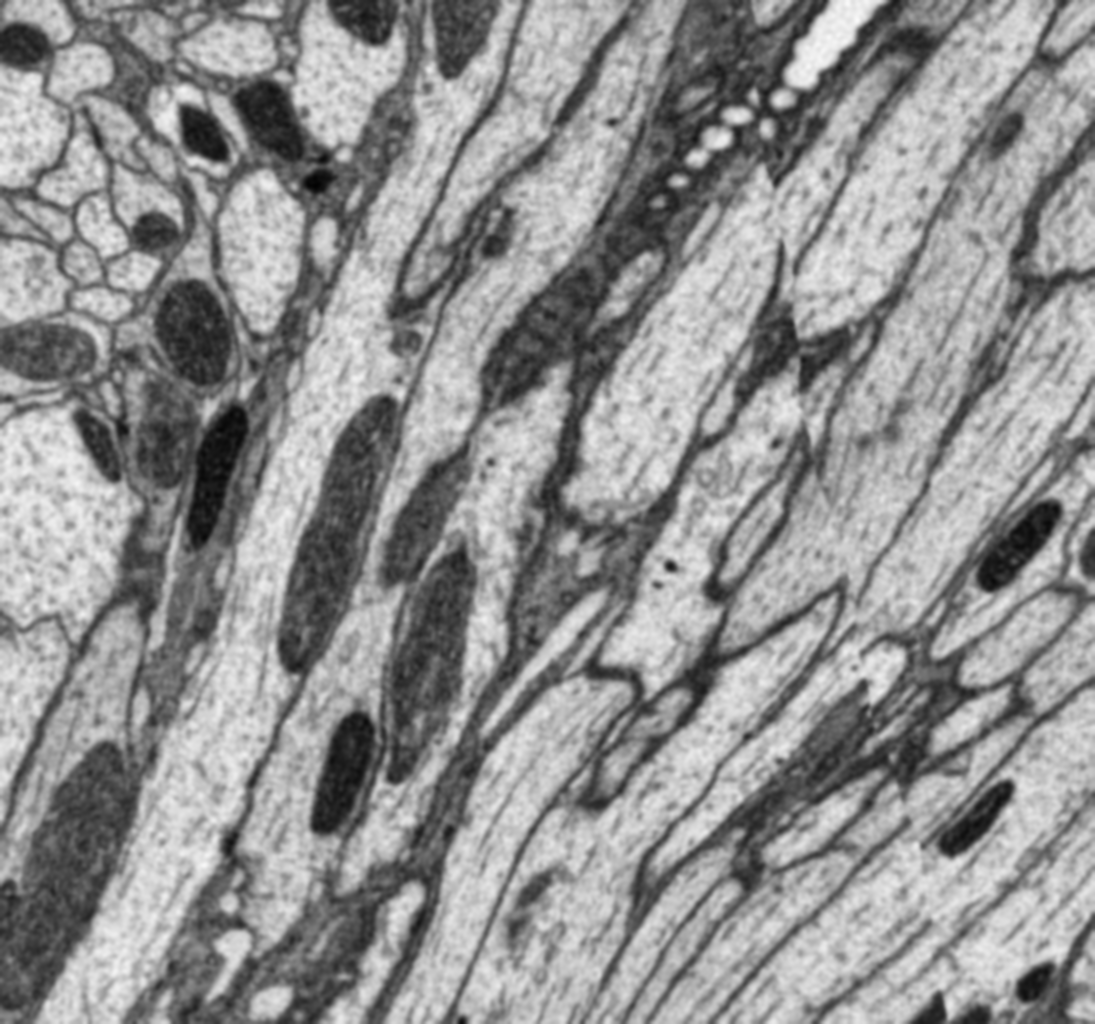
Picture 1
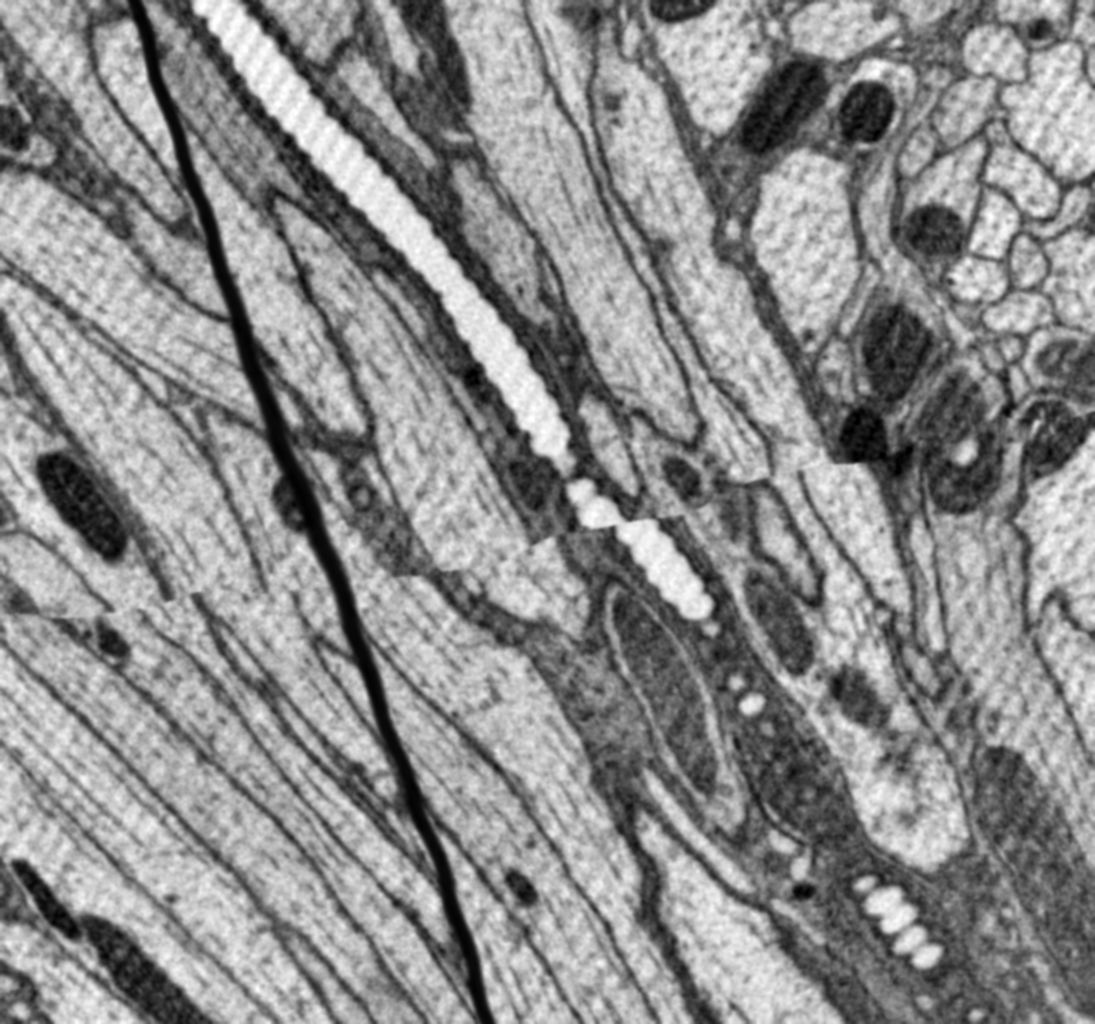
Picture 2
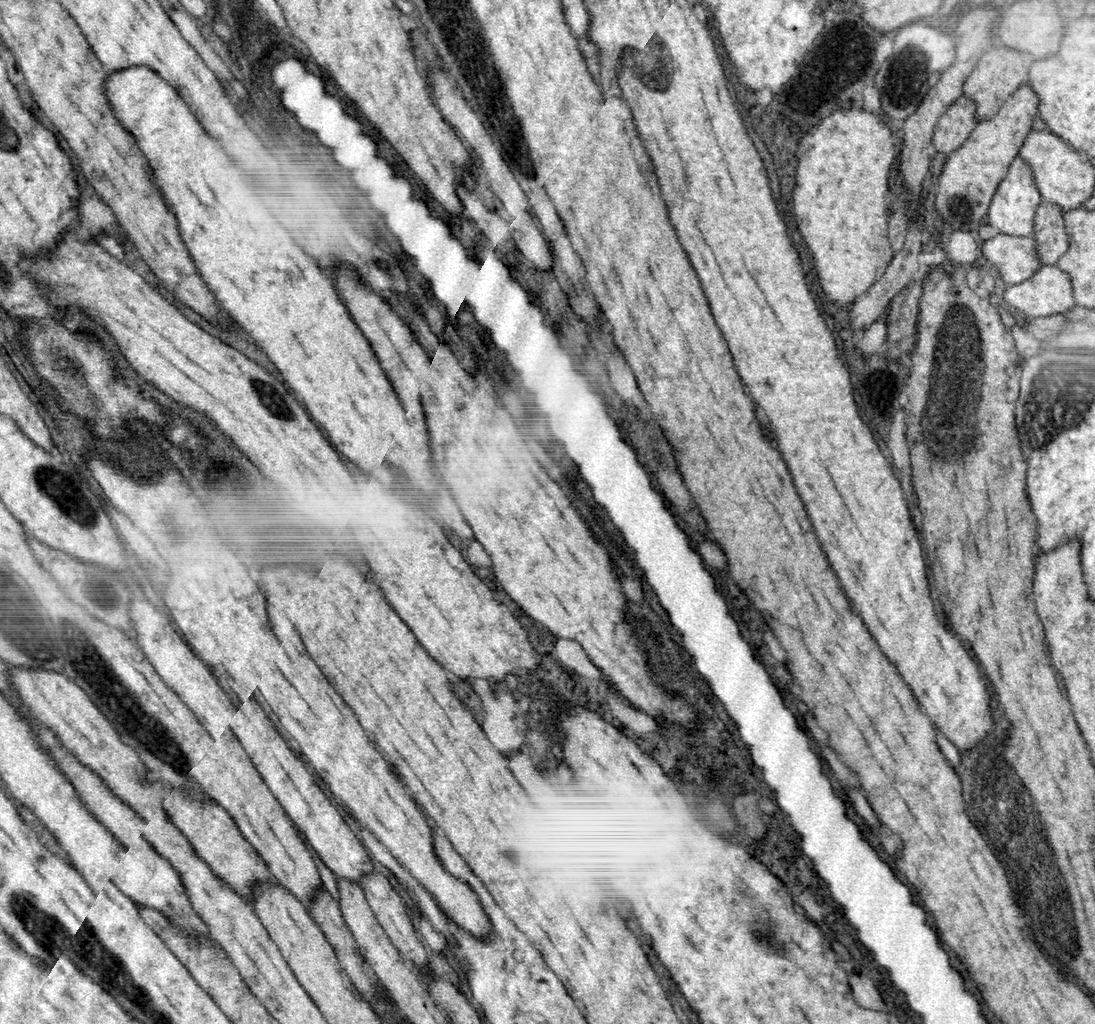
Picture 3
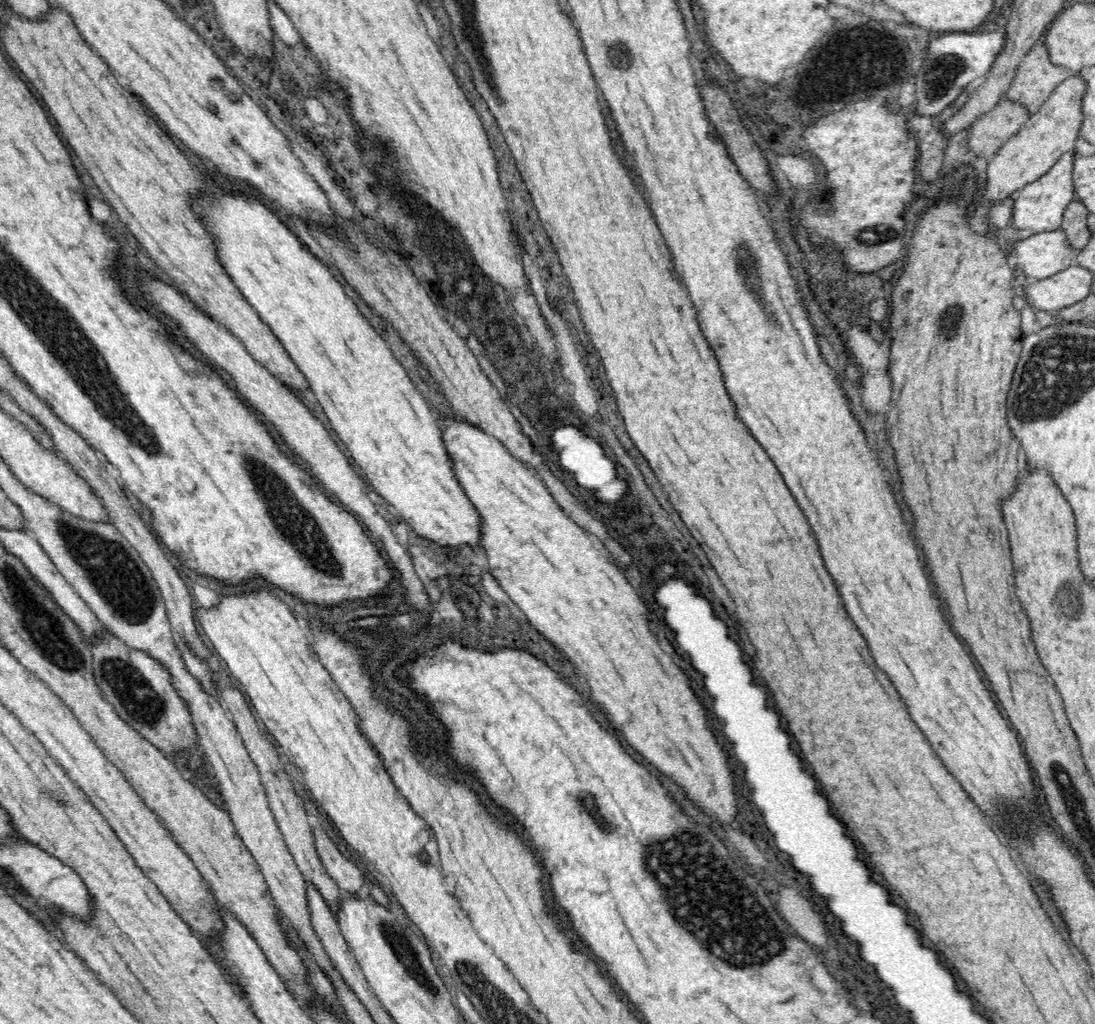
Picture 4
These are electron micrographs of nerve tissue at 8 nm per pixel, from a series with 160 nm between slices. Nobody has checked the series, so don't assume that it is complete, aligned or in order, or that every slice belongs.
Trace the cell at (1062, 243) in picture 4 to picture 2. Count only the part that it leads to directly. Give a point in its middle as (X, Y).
(976, 280)

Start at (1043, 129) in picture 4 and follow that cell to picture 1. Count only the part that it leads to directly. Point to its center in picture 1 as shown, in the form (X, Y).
(151, 212)

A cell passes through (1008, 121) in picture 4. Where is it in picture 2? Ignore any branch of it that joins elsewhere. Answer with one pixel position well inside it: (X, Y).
(920, 149)

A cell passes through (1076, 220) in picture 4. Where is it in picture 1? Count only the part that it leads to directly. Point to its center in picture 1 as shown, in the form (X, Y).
(81, 263)

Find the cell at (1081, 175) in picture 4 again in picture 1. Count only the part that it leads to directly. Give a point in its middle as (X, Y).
(84, 169)

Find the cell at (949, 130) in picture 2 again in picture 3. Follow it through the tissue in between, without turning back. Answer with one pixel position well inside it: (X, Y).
(999, 74)

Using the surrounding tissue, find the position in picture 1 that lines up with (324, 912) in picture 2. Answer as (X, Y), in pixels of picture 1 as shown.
(780, 896)

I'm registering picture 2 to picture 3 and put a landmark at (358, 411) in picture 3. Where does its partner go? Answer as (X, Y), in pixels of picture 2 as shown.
(337, 402)

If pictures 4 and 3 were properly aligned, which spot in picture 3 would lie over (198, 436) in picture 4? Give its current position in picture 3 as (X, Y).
(178, 437)

